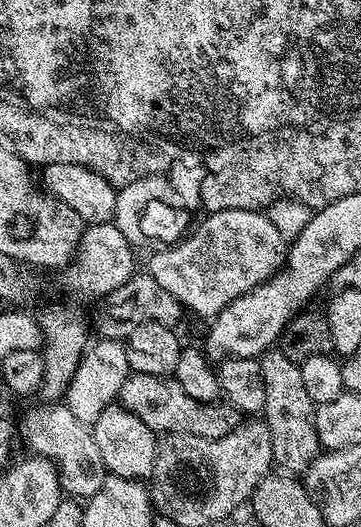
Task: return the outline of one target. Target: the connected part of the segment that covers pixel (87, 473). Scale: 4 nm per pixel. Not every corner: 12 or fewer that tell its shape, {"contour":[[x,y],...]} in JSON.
{"contour":[[64,403],[20,421],[31,454],[58,468],[71,498],[108,476],[91,426]]}

